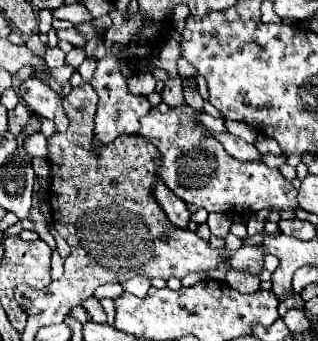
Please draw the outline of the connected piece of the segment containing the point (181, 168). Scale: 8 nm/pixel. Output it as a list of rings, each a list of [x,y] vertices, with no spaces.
[[[161,103],[153,107],[149,115],[141,117],[139,129],[139,135],[161,151],[161,167],[157,171],[163,183],[189,205],[191,213],[201,207],[215,213],[257,213],[263,207],[291,211],[293,207],[299,207],[297,189],[283,179],[279,169],[269,169],[265,163],[233,159],[217,139],[211,139],[201,131],[203,125],[197,117],[199,111],[193,111],[189,105],[169,109]]]

